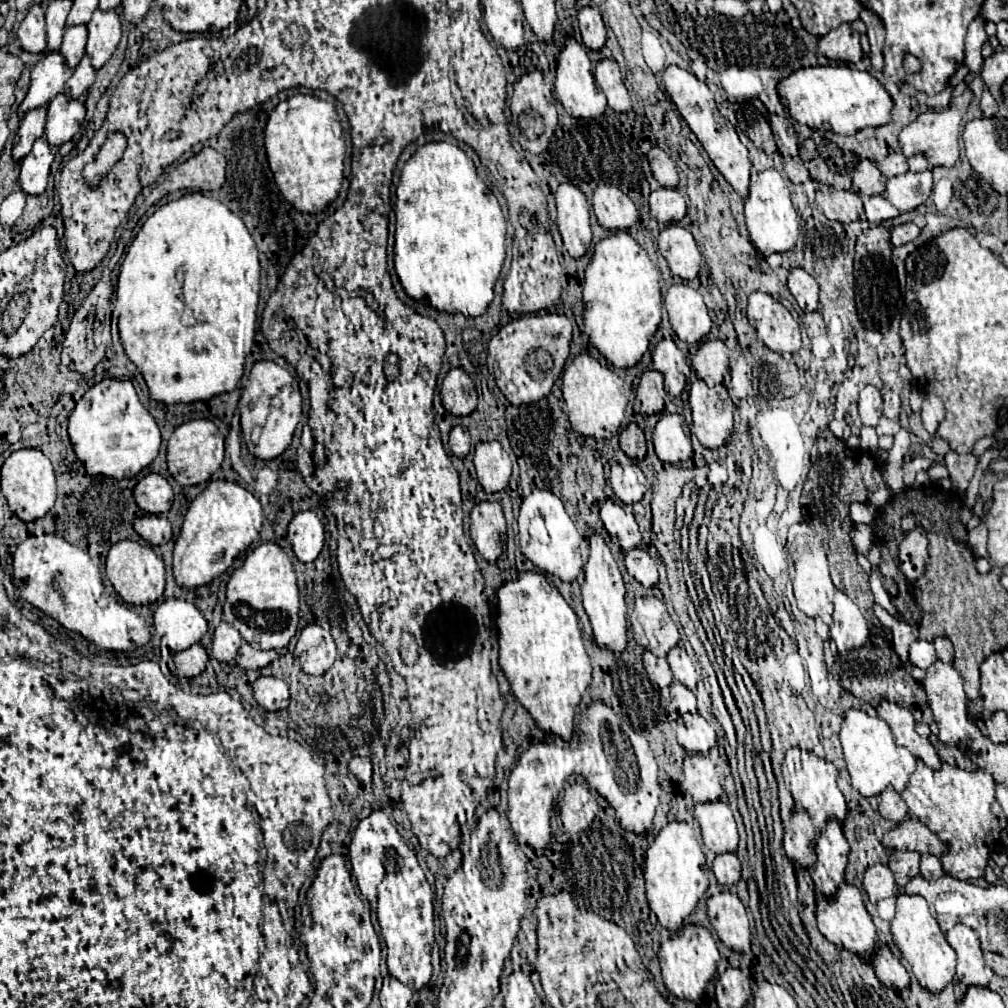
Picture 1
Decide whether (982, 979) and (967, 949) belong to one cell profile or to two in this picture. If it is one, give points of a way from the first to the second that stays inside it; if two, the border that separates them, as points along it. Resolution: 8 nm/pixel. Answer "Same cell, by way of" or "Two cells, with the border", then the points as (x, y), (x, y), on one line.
Same cell, by way of (975, 964)

